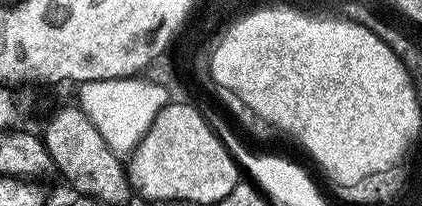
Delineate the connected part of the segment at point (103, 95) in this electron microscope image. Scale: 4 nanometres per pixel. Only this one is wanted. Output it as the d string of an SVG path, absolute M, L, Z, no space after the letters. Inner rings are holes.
M143 77L87 82L80 84L78 91L77 103L81 111L103 134L103 139L112 151L122 157L132 156L150 131L151 125L158 119L159 113L173 99L168 86L155 84Z

